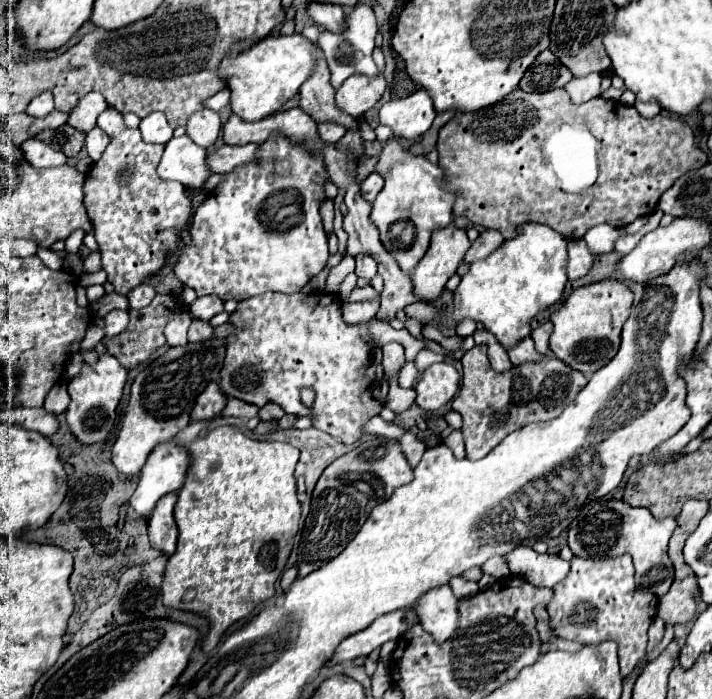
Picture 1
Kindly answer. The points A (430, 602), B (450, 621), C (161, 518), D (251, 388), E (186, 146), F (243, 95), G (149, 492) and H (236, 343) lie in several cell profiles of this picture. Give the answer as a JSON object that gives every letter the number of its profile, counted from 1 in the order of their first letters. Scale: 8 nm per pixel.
{"A":1,"B":1,"C":2,"D":3,"E":4,"F":5,"G":6,"H":3}

